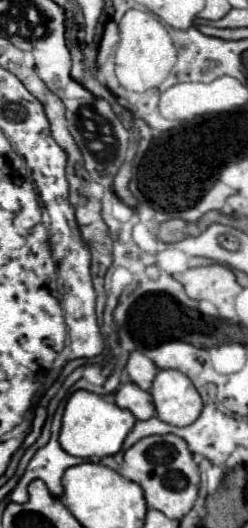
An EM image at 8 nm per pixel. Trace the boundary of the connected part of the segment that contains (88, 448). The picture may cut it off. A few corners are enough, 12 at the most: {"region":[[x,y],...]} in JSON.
{"region":[[93,392],[67,402],[59,442],[73,456],[121,450],[129,410]]}

